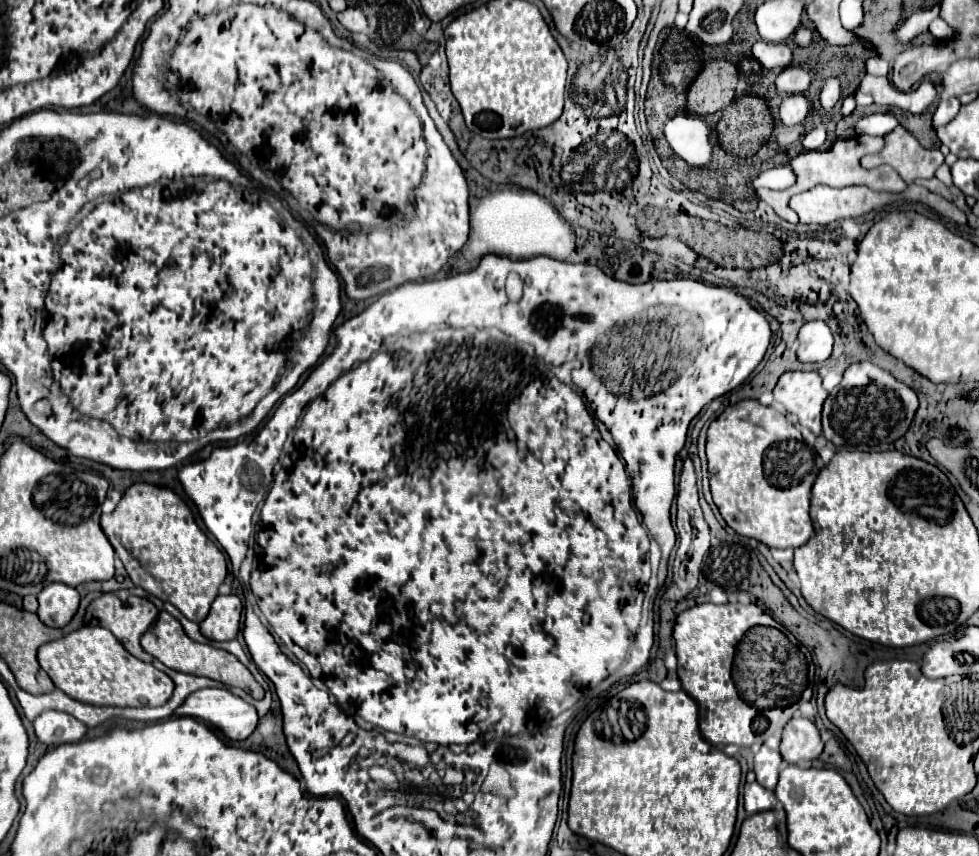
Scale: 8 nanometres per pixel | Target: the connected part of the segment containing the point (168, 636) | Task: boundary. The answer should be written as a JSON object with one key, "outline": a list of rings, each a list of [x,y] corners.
{"outline":[[[160,611],[158,619],[152,623],[152,627],[142,635],[142,647],[154,657],[158,659],[160,663],[164,663],[166,667],[172,667],[176,671],[184,671],[184,673],[190,673],[190,675],[204,675],[204,677],[210,677],[214,681],[220,681],[228,687],[240,687],[244,691],[248,691],[254,699],[262,699],[264,697],[264,689],[258,685],[258,681],[252,677],[252,673],[234,657],[230,655],[228,651],[222,651],[222,649],[216,649],[212,645],[202,645],[202,643],[196,643],[192,641],[182,625],[166,611]]]}

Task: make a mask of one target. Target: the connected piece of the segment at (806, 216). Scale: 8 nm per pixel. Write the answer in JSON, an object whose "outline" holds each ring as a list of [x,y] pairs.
{"outline":[[[816,185],[814,189],[794,195],[790,199],[790,207],[798,213],[800,223],[804,223],[804,225],[828,225],[832,221],[846,219],[846,217],[860,217],[864,213],[880,209],[882,205],[888,205],[882,201],[884,201],[882,193],[874,193],[870,189],[864,189],[862,185],[850,185],[850,187],[842,187],[842,189],[828,187],[828,185]]]}

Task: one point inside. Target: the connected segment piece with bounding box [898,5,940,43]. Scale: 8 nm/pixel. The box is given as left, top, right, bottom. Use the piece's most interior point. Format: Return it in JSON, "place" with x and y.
{"place":[918,22]}

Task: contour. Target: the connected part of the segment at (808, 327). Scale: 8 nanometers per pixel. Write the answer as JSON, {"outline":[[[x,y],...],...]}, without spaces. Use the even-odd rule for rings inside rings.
{"outline":[[[808,321],[798,331],[798,361],[818,363],[826,361],[832,351],[832,333],[824,321]]]}

